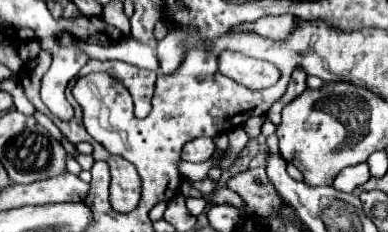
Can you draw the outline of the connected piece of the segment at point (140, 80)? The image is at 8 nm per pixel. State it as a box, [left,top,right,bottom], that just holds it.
[81,60,157,116]

